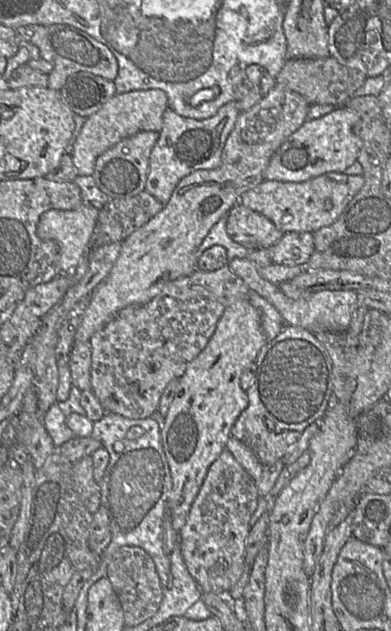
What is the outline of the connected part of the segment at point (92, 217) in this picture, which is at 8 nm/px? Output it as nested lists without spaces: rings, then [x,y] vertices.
[[[82,203],[75,210],[51,209],[40,216],[37,235],[42,240],[53,241],[58,245],[57,259],[53,266],[56,266],[61,273],[72,273],[86,252],[97,225],[100,208]]]

